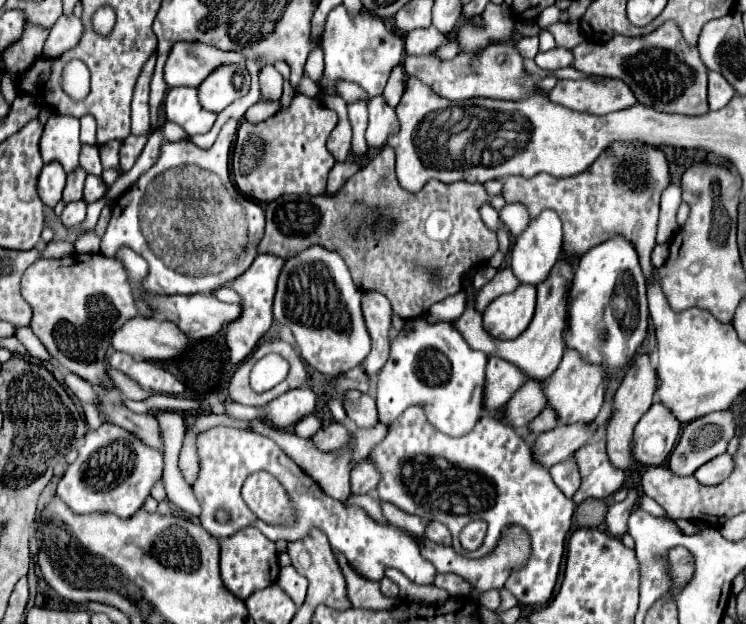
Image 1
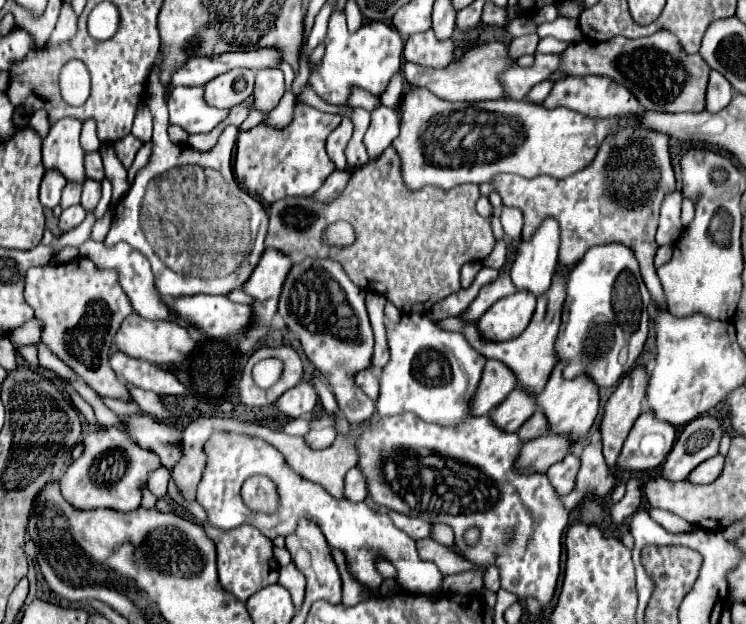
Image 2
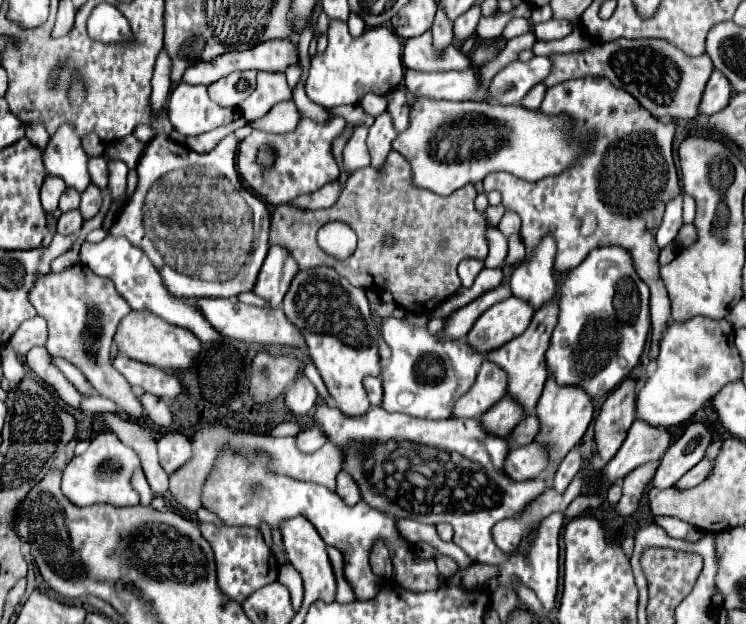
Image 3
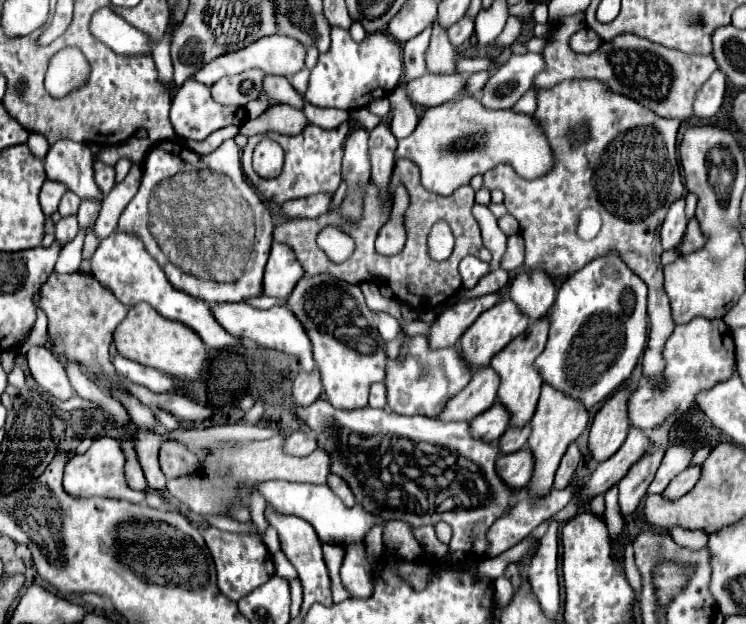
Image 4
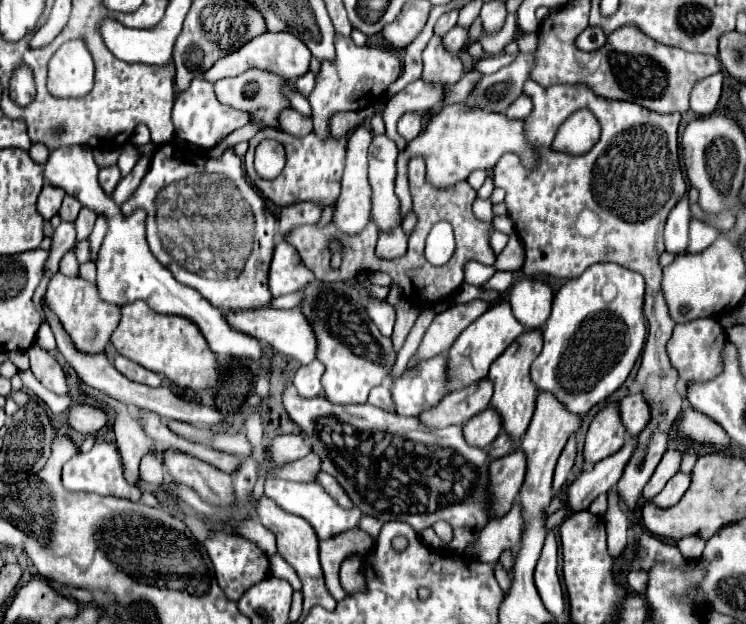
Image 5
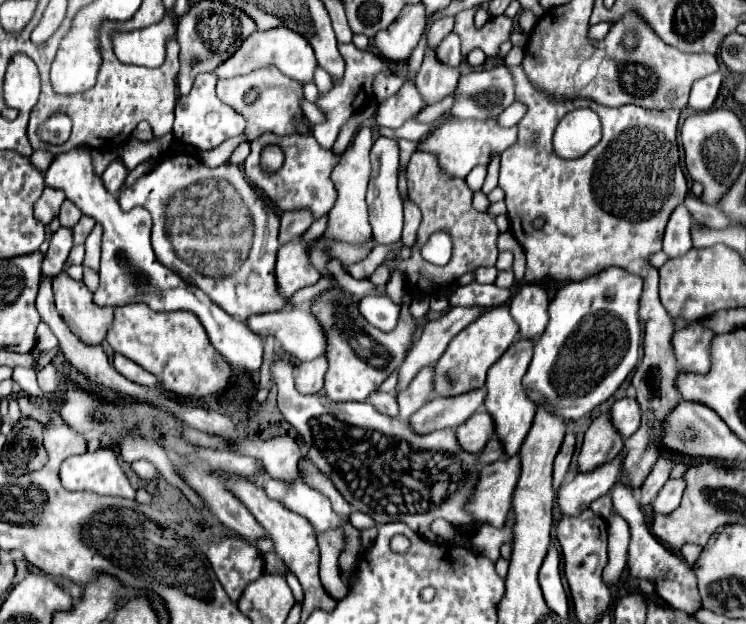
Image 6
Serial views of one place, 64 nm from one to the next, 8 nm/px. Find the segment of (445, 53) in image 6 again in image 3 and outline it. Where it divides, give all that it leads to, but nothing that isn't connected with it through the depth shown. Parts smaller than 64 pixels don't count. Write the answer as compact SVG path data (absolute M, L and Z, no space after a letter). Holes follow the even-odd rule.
M472 6L468 12L464 12L460 18L454 20L454 26L452 26L454 38L462 42L468 36L472 36L478 26L478 20L480 20L480 6Z

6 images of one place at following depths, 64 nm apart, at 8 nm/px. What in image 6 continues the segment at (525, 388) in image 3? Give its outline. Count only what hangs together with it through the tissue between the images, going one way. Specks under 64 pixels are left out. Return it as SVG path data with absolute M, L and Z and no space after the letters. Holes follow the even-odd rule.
M516 340L504 352L504 356L488 370L484 406L486 406L486 412L494 420L494 434L502 442L502 448L504 448L506 456L514 456L514 454L520 452L520 446L522 446L522 442L524 442L524 438L526 438L526 434L528 434L528 430L532 426L534 414L536 414L534 402L522 390L522 376L524 376L528 364L532 360L532 348L534 348L534 342Z

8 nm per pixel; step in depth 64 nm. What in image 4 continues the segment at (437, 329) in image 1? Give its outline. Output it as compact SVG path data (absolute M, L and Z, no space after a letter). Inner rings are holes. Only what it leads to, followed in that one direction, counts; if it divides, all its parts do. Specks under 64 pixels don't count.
M376 312L376 316L378 316L378 332L382 334L382 338L386 342L392 340L392 338L396 338L396 334L398 334L398 322L396 322L396 318L390 316L390 314L386 314L386 312ZM408 336L406 346L402 346L400 354L404 354L404 364L398 364L398 360L394 360L388 366L390 372L386 370L388 408L396 414L436 416L442 412L446 402L472 378L472 372L464 368L464 360L460 360L460 352L456 348L430 350L424 336Z

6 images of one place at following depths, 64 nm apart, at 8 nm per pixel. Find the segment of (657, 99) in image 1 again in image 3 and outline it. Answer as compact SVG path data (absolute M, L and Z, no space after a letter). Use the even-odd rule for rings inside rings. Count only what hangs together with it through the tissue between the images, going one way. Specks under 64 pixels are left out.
M618 38L612 42L600 42L584 52L570 54L550 54L552 72L542 80L548 88L572 78L600 76L608 78L616 88L630 92L646 110L650 110L656 118L674 118L674 120L690 120L698 114L698 104L706 82L714 70L712 60L706 56L688 56L680 52L676 46L644 38L644 40L628 40Z

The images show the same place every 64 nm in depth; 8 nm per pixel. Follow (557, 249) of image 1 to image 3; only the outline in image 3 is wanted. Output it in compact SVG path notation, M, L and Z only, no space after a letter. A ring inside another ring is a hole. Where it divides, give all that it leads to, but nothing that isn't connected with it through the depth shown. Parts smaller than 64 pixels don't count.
M544 236L530 260L522 260L510 278L512 296L528 302L534 310L542 308L556 296L554 284L554 256L556 242L552 236Z

